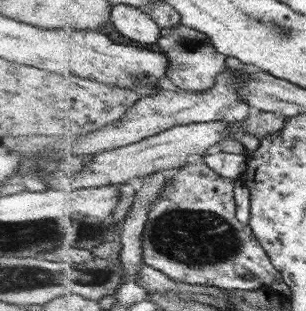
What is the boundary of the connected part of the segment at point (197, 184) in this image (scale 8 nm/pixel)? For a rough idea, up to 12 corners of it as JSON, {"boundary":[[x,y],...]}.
{"boundary":[[195,159],[153,205],[144,261],[175,281],[271,288],[236,180]]}

